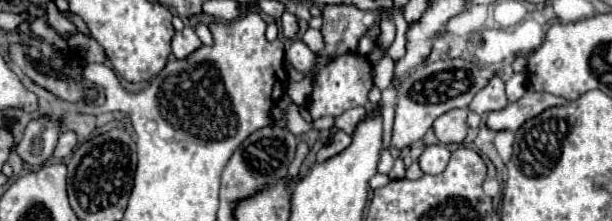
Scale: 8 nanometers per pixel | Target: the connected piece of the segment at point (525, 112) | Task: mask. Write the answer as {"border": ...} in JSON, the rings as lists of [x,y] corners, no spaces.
{"border":[[[528,91],[522,99],[508,103],[504,109],[490,113],[486,125],[494,131],[518,131],[524,121],[540,115],[544,109],[556,107],[556,105],[566,105],[568,101],[550,93],[538,93],[538,91]]]}

